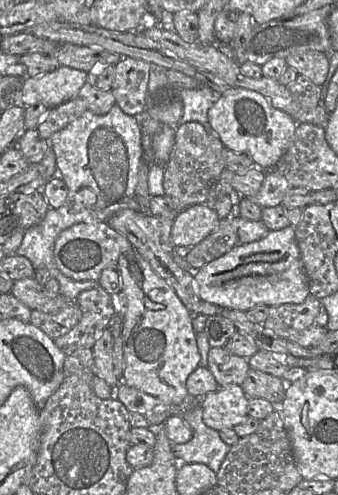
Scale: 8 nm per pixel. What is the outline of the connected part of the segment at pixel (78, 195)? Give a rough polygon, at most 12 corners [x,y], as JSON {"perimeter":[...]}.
{"perimeter":[[86,111],[52,134],[65,204],[25,231],[16,255],[76,301],[98,281],[56,266],[58,235],[149,213],[137,117]]}

